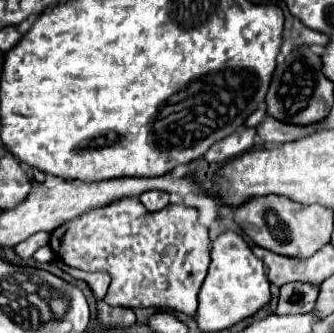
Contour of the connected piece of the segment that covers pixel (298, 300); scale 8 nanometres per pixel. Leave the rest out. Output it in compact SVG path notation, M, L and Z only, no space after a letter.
M291 282L289 286L281 286L281 296L279 296L279 306L275 314L305 314L313 310L317 292L313 286L301 286L297 282Z

